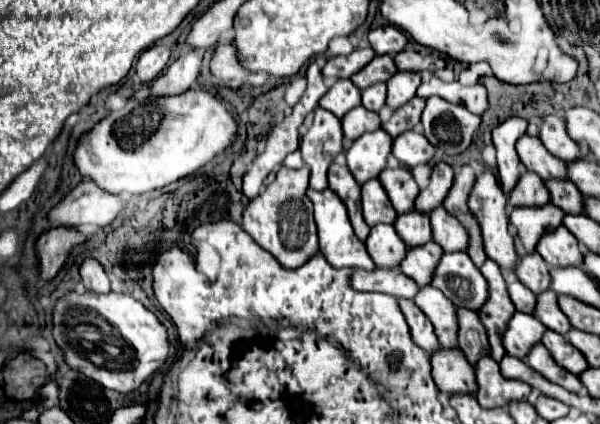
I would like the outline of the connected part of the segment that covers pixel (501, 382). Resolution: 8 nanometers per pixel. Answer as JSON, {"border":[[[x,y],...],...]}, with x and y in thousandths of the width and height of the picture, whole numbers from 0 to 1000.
{"border":[[[803,840],[793,858],[793,943],[803,962],[843,958],[850,943],[877,943],[883,929],[883,910],[867,896],[847,896],[833,882],[830,854],[817,840]]]}

